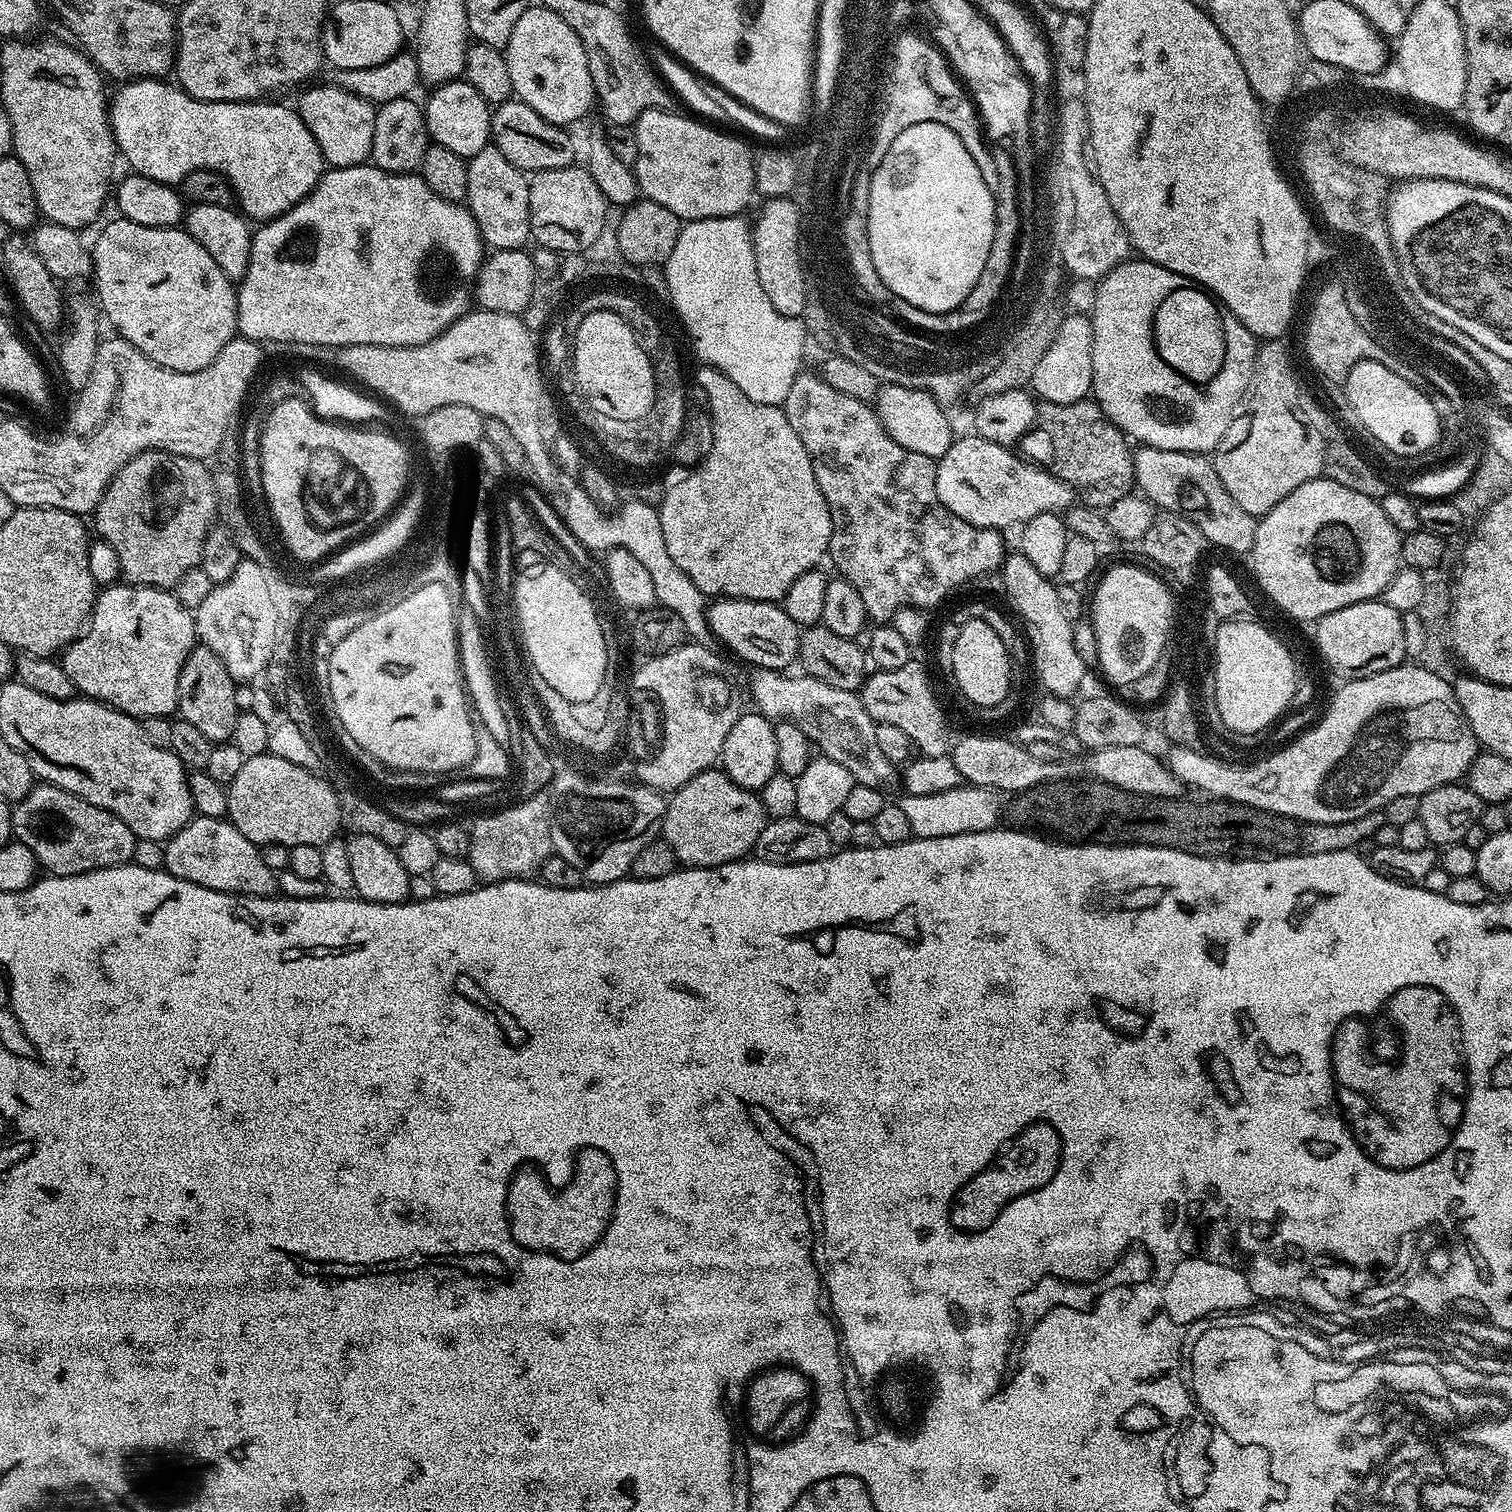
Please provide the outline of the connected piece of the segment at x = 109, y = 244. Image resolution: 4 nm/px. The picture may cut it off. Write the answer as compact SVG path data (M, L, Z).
M115 219L90 244L91 275L96 278L94 296L99 311L103 315L105 312L109 322L120 331L117 332L119 339L130 342L158 366L179 372L193 372L210 366L237 335L237 285L222 274L222 266L218 266L218 262L214 262L214 258L210 258L183 227L138 226L138 222Z

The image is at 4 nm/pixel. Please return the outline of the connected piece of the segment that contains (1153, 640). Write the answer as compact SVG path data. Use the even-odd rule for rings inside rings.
M1120 564L1099 577L1096 597L1093 600L1091 597L1090 619L1096 635L1096 659L1109 685L1136 680L1136 676L1156 660L1156 652L1162 651L1164 632L1168 632L1168 612L1172 612L1172 608L1168 605L1169 585L1152 572L1132 564Z

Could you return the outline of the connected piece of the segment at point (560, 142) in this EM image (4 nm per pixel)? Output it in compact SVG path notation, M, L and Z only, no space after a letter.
M515 98L492 108L492 139L515 168L520 168L526 174L542 170L558 170L573 167L576 156L576 144L567 136L565 129L559 124L546 122L538 110L530 110L526 102Z

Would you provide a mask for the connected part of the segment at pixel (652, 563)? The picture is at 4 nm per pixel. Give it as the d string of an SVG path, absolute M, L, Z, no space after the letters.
M633 505L625 508L625 511L620 511L620 516L614 517L614 520L617 520L614 522L616 526L624 526L624 532L616 534L616 536L620 536L620 548L630 550L630 554L634 554L634 558L638 558L638 562L642 562L643 568L654 581L656 604L678 614L678 618L682 618L685 633L695 643L711 645L714 637L708 628L706 598L694 586L694 582L690 582L690 578L686 578L686 574L682 574L682 570L678 570L674 558L670 558L670 554L666 550L666 538L662 538L662 522L657 520L656 515L653 515L652 509Z

